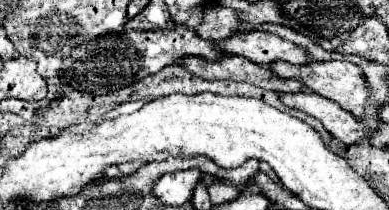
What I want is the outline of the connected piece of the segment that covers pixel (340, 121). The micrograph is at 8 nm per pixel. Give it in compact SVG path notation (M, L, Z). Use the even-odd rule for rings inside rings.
M299 92L299 94L281 94L281 100L297 108L317 120L323 122L323 126L339 138L343 144L357 144L365 138L369 138L369 130L361 124L359 118L351 116L351 112L339 108L339 104L315 94L315 92Z

